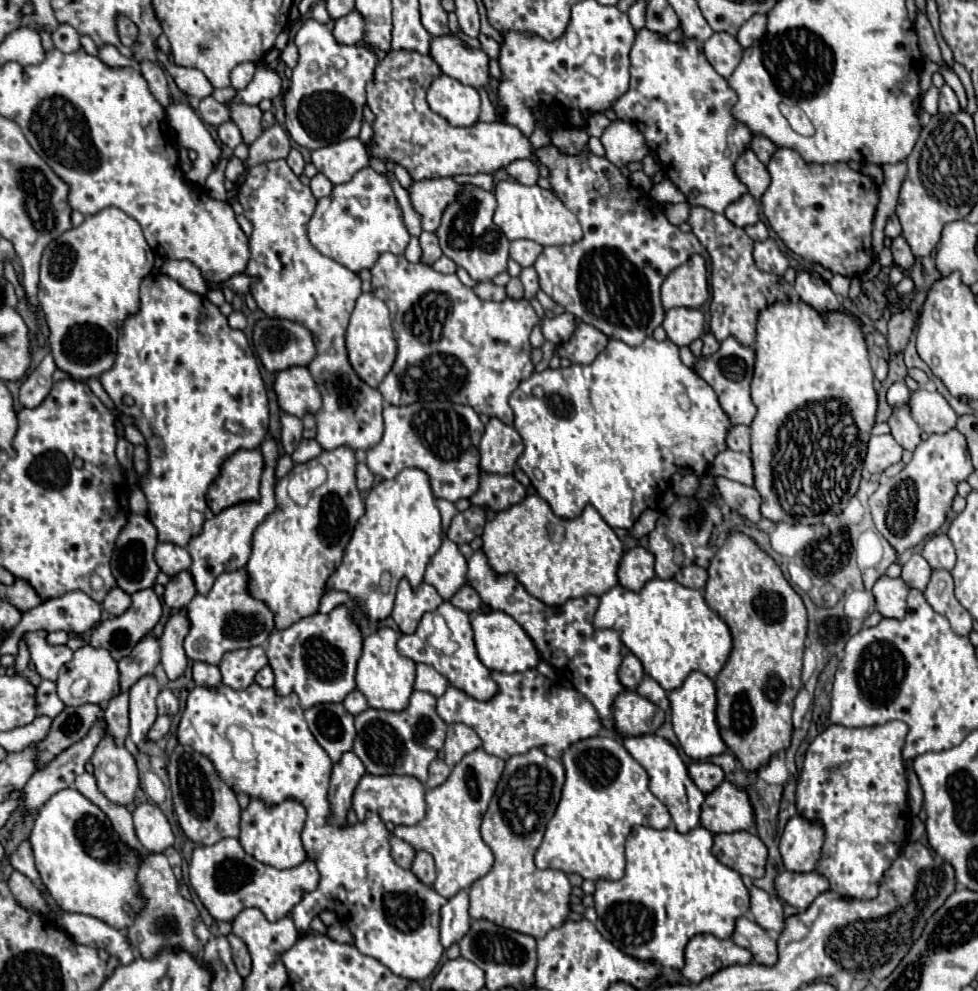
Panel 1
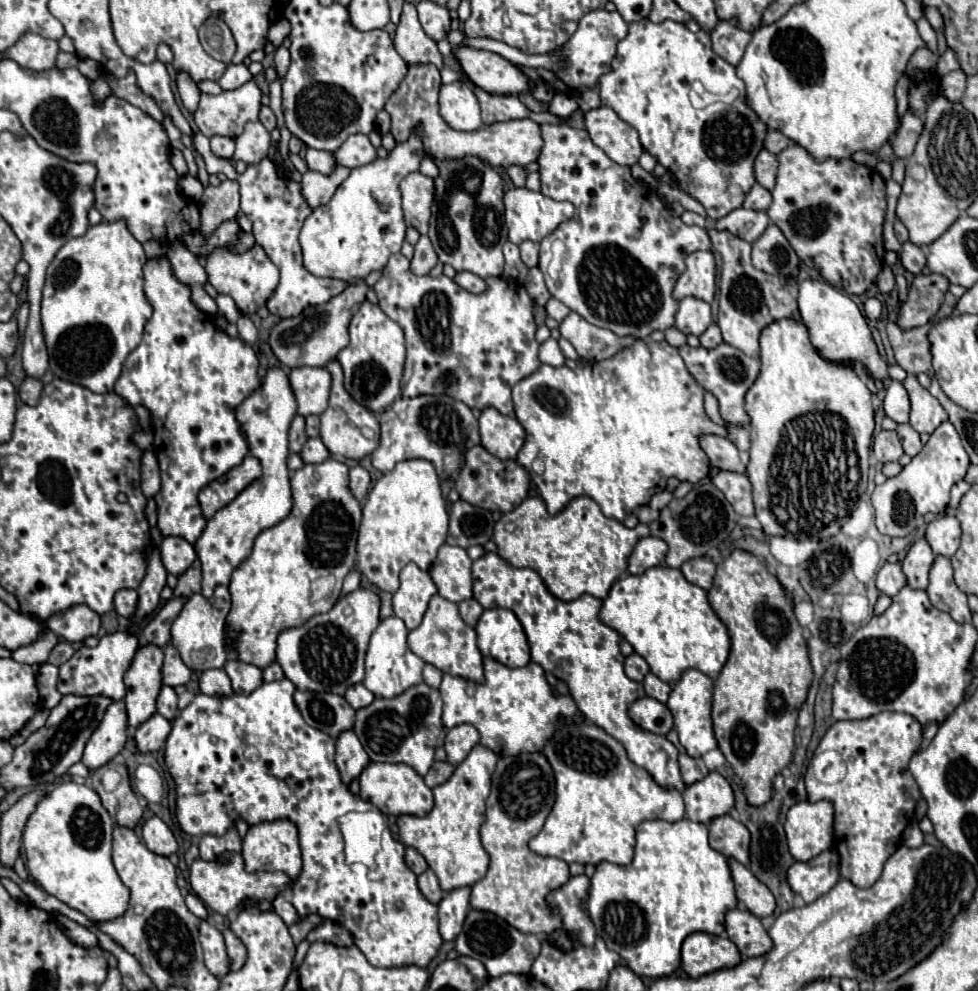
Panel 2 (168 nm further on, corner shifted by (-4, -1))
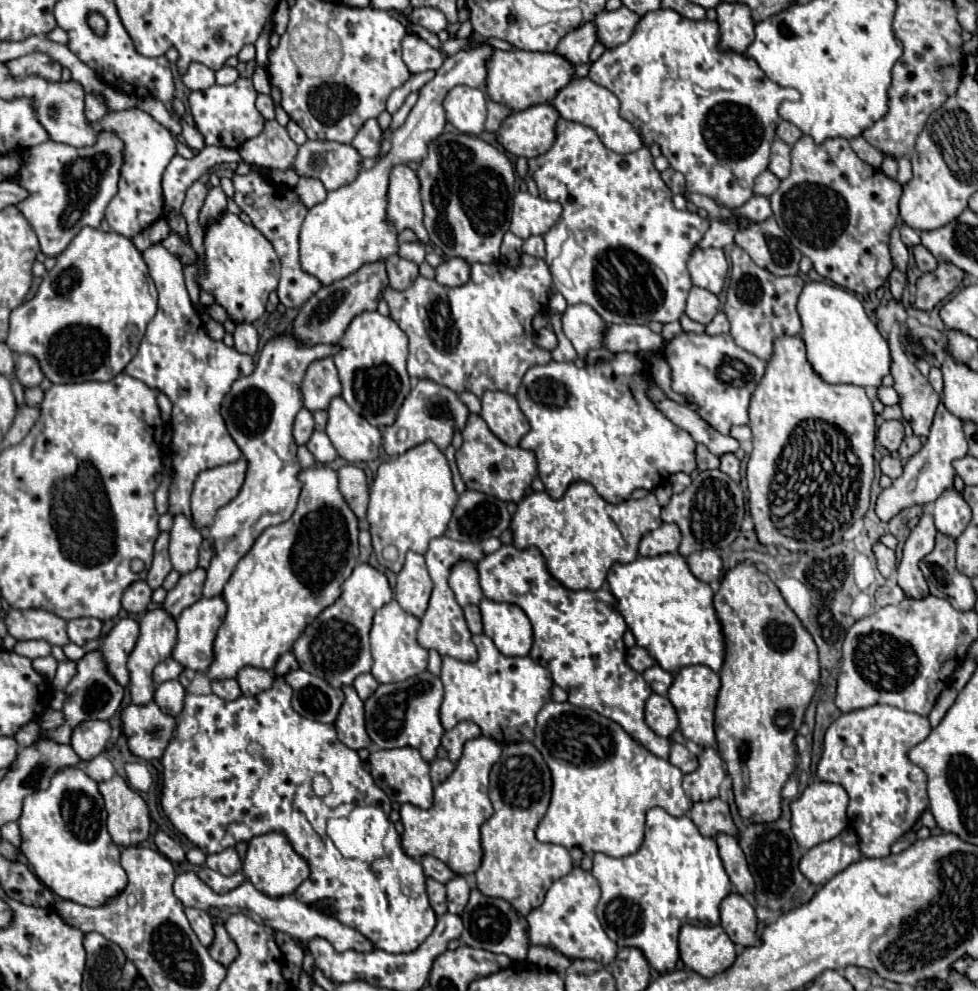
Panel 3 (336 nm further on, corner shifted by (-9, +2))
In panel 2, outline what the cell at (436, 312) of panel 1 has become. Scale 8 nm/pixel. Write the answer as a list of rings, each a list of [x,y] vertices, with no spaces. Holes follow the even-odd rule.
[[[395,253],[389,259],[387,267],[383,269],[383,277],[373,285],[373,289],[377,293],[381,311],[397,321],[405,331],[407,359],[401,379],[403,397],[417,397],[425,393],[449,395],[475,409],[495,407],[499,413],[513,413],[513,385],[541,367],[537,357],[539,343],[535,341],[537,325],[533,321],[533,299],[521,283],[507,281],[505,277],[487,277],[485,283],[487,289],[475,295],[461,289],[445,275],[413,275],[409,269],[409,259],[405,259],[401,253]]]

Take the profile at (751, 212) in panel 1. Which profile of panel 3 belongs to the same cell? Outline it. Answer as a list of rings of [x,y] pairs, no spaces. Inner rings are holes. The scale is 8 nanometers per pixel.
[[[764,170],[754,182],[754,194],[768,198],[770,194],[774,194],[774,190],[778,190],[778,184],[780,184],[780,180],[770,170]]]

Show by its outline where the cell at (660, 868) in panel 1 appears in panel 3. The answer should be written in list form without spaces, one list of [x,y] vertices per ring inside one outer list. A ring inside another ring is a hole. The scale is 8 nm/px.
[[[652,808],[646,812],[646,836],[636,854],[624,858],[610,858],[606,854],[594,854],[594,878],[600,884],[602,896],[596,908],[596,916],[608,934],[608,938],[618,948],[638,948],[648,964],[658,972],[670,972],[676,968],[680,958],[678,934],[680,928],[688,924],[716,926],[720,924],[720,904],[732,892],[730,878],[722,866],[718,844],[714,838],[704,838],[688,816],[676,818],[662,808]]]

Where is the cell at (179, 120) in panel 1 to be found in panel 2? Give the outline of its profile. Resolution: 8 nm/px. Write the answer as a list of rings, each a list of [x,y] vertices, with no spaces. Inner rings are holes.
[[[191,175],[181,177],[181,179],[179,179],[179,187],[181,187],[183,197],[187,197],[187,199],[191,199],[191,201],[197,201],[197,199],[201,197],[201,193],[203,193],[203,185],[199,183],[199,179],[195,179],[195,177],[191,177]]]

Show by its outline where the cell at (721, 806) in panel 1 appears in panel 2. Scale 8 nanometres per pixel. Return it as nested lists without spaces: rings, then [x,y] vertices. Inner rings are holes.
[[[711,771],[705,779],[695,781],[691,785],[685,785],[683,789],[683,801],[685,801],[685,809],[689,809],[689,819],[697,821],[697,823],[709,823],[713,817],[725,815],[733,809],[733,791],[729,787],[729,783],[725,781],[725,777],[717,771]]]

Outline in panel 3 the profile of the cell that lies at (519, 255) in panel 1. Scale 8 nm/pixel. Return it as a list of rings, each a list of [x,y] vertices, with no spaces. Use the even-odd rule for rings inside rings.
[[[530,236],[528,240],[524,240],[522,250],[534,258],[544,258],[544,240],[542,236]]]

